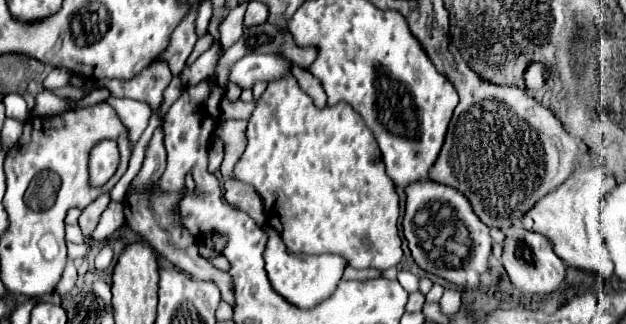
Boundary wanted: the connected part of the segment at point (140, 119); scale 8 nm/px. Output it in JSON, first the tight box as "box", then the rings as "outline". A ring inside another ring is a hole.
{"box":[106,96,150,146],"outline":[[[110,96],[106,102],[120,114],[122,122],[128,124],[128,133],[134,146],[140,134],[144,132],[144,128],[148,126],[148,120],[150,120],[148,104],[132,100],[132,98],[114,98],[114,96]]]}

